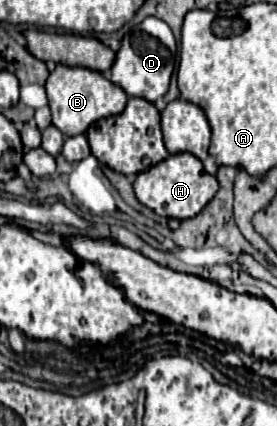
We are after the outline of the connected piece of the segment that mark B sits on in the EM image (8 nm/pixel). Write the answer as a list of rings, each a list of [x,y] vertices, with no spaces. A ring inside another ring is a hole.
[[[56,65],[46,81],[46,93],[52,111],[52,125],[60,129],[66,137],[86,133],[92,123],[122,113],[128,103],[128,95],[102,73],[68,65]]]

